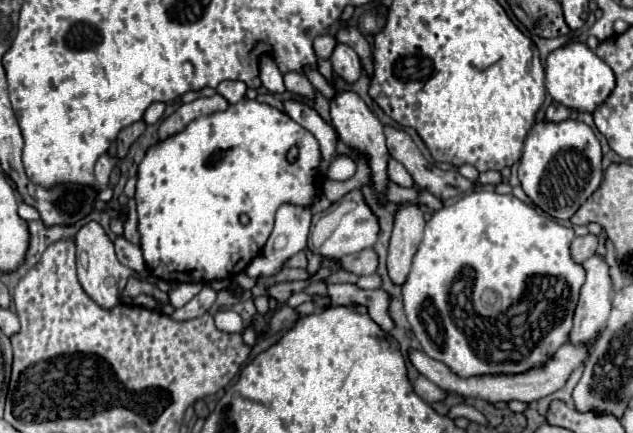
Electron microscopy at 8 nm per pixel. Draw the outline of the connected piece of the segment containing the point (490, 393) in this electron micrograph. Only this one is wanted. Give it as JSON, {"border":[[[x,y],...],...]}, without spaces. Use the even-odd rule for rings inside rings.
{"border":[[[595,334],[589,342],[583,342],[581,346],[573,344],[573,342],[567,342],[563,344],[555,354],[553,358],[543,366],[543,368],[533,368],[525,374],[515,374],[515,376],[477,376],[477,378],[459,378],[455,376],[443,362],[437,362],[437,360],[431,360],[425,352],[419,352],[419,350],[411,350],[411,362],[415,364],[415,368],[425,376],[429,378],[431,382],[435,382],[437,386],[441,386],[443,390],[451,392],[451,394],[459,394],[459,396],[465,396],[465,398],[483,398],[487,402],[511,402],[511,400],[519,400],[519,402],[525,402],[525,404],[531,404],[531,402],[537,402],[553,392],[557,392],[559,388],[565,386],[567,378],[571,376],[571,372],[575,368],[579,368],[587,356],[589,356],[589,346],[597,340],[599,334]]]}

